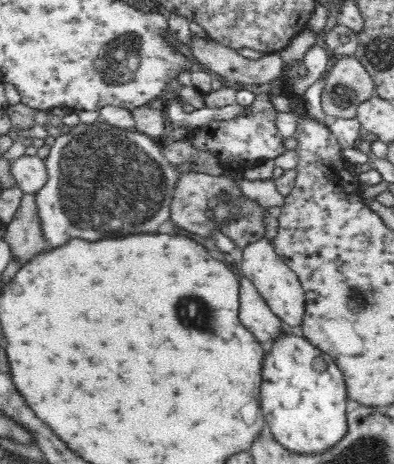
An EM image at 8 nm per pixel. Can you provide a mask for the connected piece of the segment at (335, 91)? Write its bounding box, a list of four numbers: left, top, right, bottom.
[321,56,375,120]

